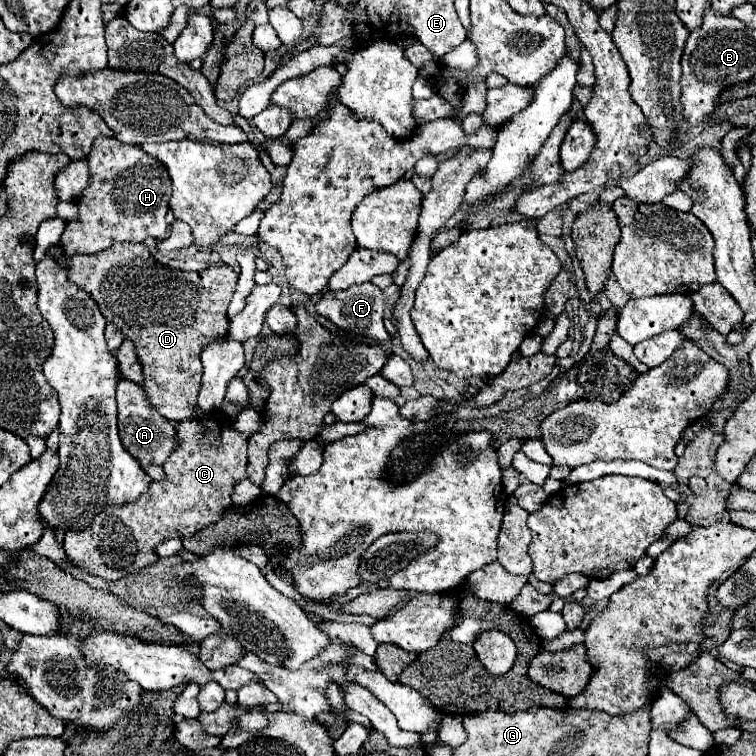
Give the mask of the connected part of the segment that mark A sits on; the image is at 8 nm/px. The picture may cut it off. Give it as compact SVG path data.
M125 378L117 384L117 410L119 410L119 436L125 446L125 450L139 462L139 466L145 470L147 466L163 466L167 458L171 456L171 450L177 446L177 434L175 426L163 418L151 402L147 402L147 394L141 384L127 382Z

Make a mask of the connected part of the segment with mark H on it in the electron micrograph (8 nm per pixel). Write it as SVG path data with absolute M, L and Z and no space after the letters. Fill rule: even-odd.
M115 136L95 138L89 154L91 184L77 198L79 222L67 224L61 246L67 254L95 254L117 242L143 242L147 236L163 238L167 232L165 216L171 200L171 178L167 168L147 156L139 146L123 144Z

